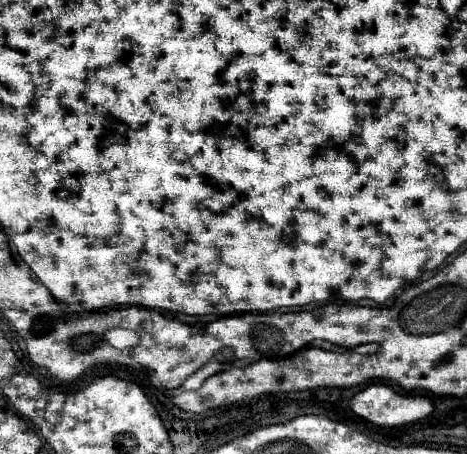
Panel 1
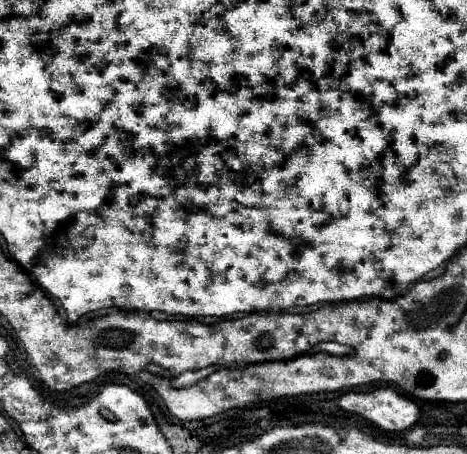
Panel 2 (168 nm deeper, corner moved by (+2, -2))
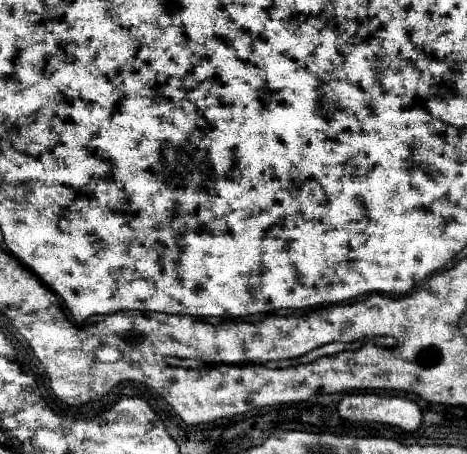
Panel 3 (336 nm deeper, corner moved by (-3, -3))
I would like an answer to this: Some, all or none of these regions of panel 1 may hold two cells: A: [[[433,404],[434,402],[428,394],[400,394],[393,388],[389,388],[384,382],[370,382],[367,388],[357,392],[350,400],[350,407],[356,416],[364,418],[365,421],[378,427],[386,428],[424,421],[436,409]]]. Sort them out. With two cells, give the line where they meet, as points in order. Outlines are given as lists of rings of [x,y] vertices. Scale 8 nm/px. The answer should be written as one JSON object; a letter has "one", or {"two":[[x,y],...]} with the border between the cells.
{"A":"one"}

